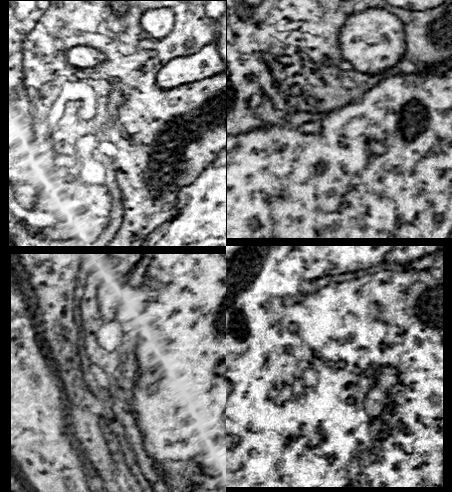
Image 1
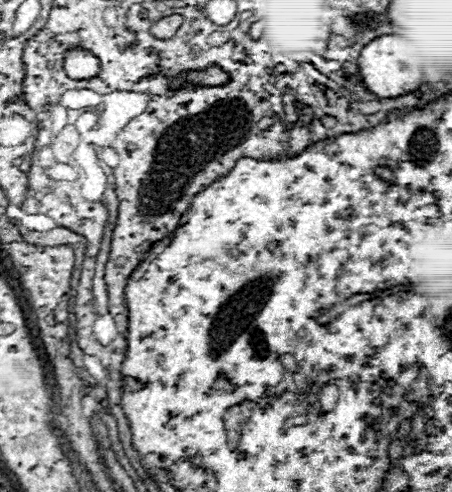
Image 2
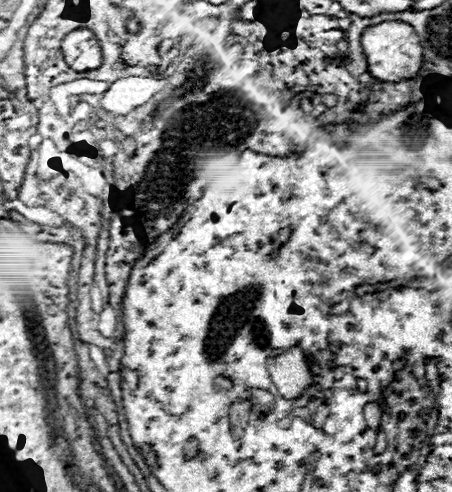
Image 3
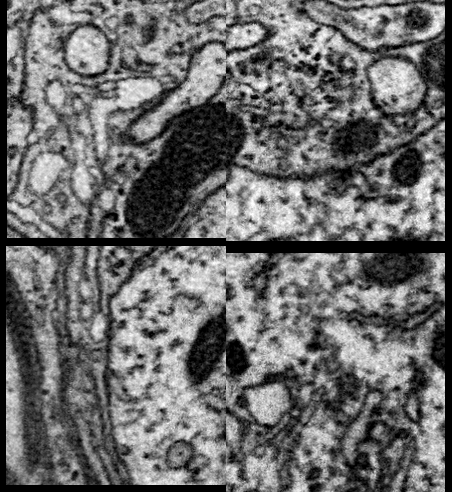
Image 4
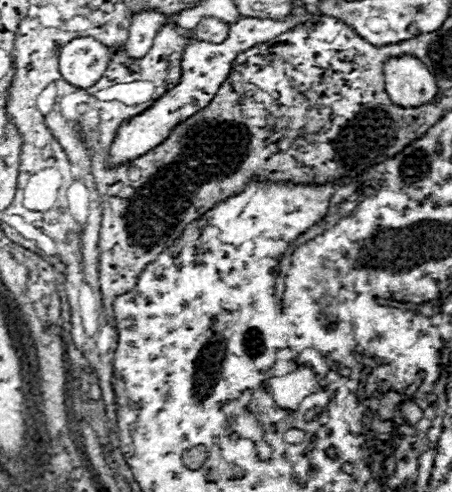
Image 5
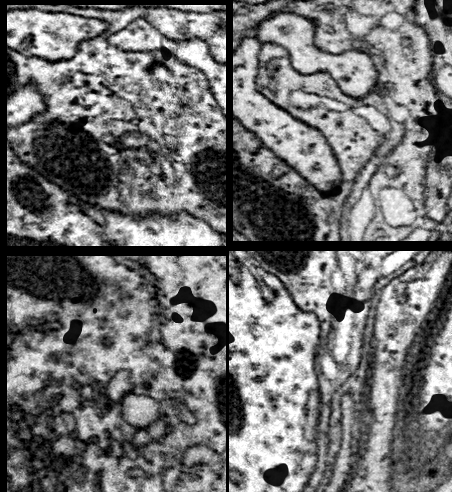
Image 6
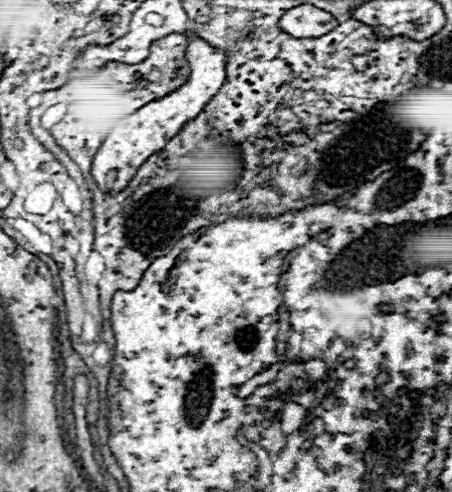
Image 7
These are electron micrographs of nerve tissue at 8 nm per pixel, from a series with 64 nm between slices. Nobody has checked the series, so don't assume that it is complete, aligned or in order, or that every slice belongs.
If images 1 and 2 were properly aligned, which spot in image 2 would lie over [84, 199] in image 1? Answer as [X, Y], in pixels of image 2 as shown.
[88, 207]

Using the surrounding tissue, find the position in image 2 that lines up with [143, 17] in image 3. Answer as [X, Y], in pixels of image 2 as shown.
[139, 29]

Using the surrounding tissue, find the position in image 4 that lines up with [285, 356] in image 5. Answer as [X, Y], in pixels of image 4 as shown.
[264, 371]

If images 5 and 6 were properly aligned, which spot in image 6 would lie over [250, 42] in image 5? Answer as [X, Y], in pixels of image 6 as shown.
[191, 61]

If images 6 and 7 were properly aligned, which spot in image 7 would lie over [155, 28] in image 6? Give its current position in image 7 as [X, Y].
[286, 10]

